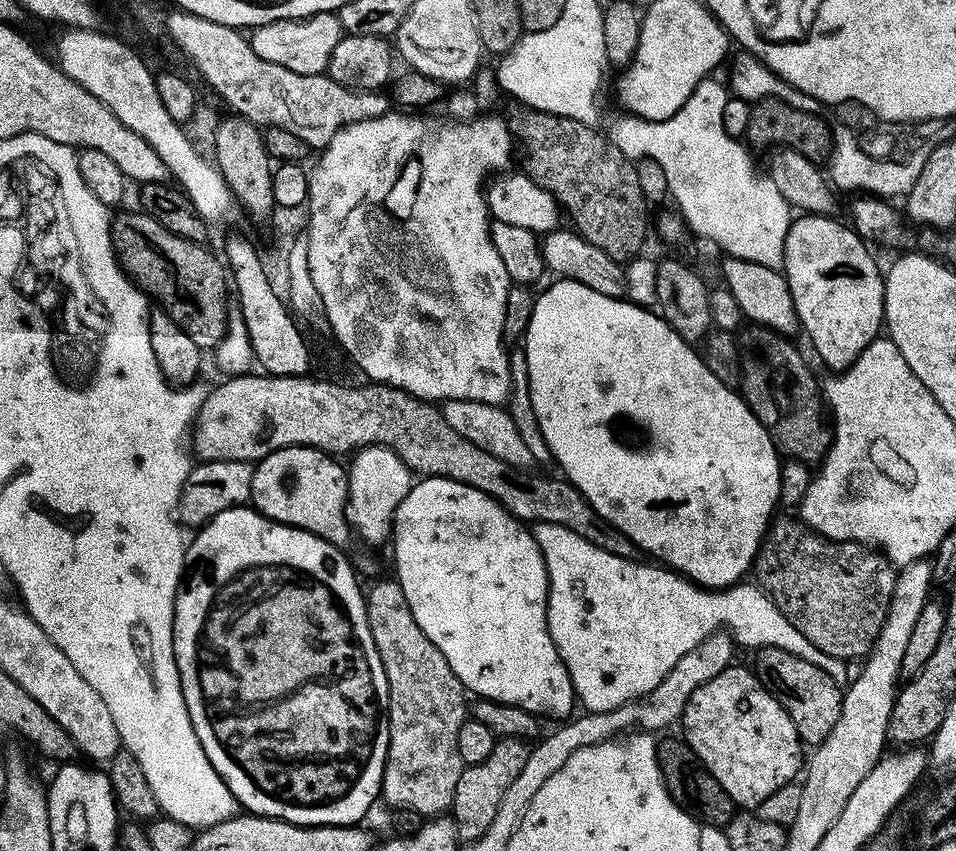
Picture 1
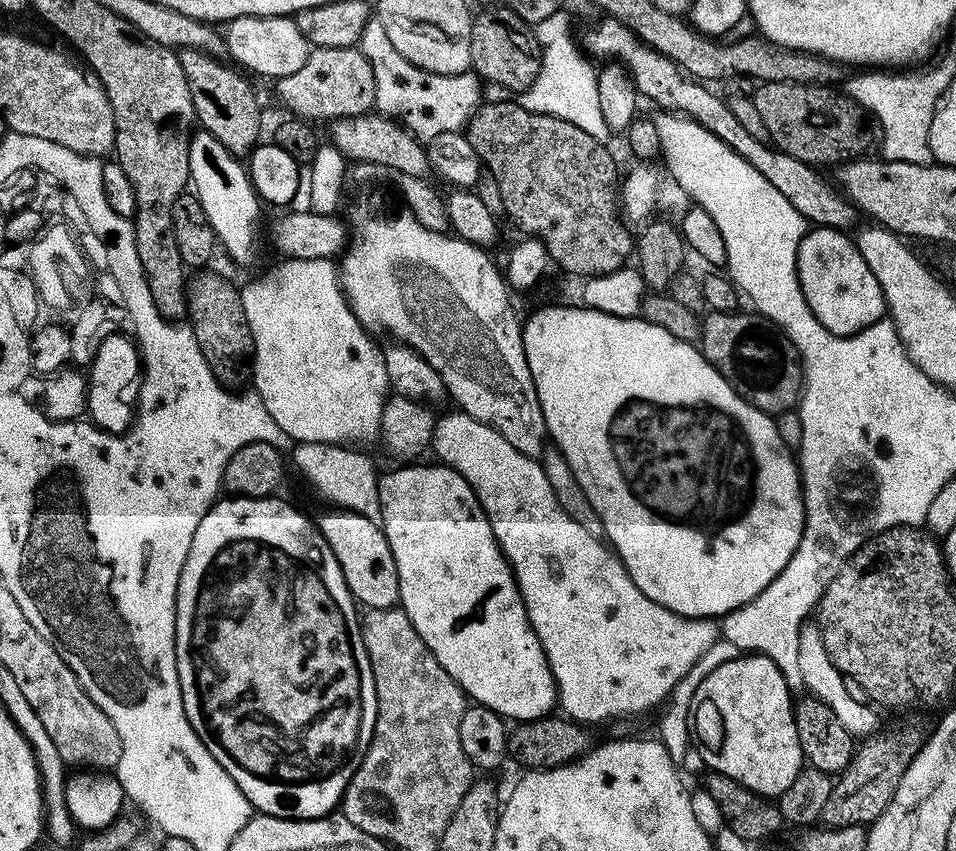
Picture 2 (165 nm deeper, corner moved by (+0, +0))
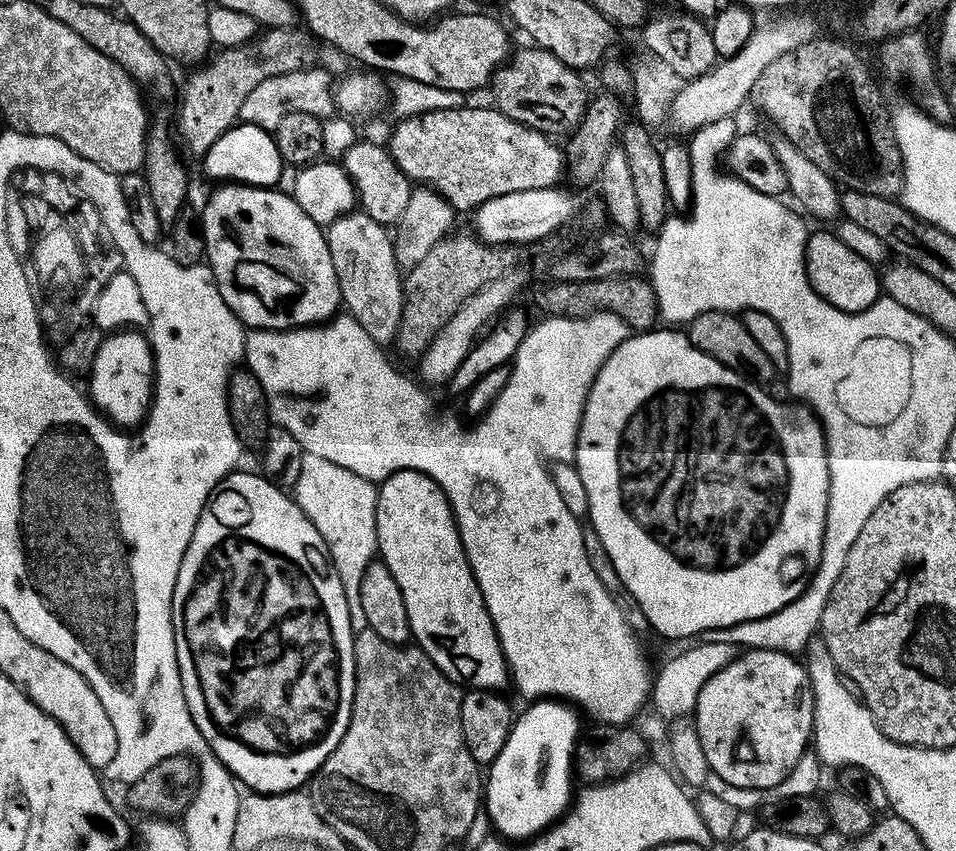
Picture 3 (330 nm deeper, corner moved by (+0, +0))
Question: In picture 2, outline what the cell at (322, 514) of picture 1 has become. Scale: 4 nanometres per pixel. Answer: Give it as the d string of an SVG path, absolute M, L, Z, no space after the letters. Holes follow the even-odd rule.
M332 510L329 516L318 520L320 532L326 538L330 550L334 550L334 558L342 566L342 574L346 578L346 586L352 592L352 599L365 609L395 608L400 602L400 583L398 582L398 566L394 562L394 554L390 550L390 542L386 538L383 527L370 518L360 516L347 510Z

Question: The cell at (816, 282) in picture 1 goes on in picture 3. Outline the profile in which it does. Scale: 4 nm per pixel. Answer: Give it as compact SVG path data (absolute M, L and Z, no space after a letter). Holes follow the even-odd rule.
M813 231L809 235L808 245L804 247L804 268L815 292L838 310L865 312L873 302L881 299L882 280L877 269L840 241L835 231Z

